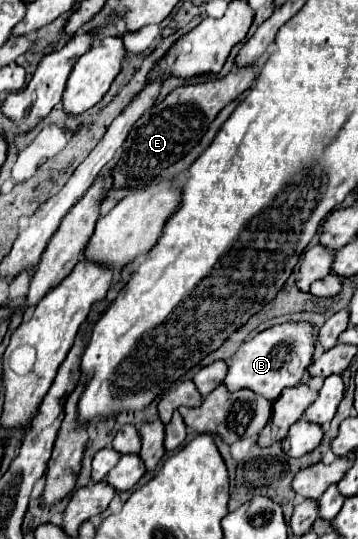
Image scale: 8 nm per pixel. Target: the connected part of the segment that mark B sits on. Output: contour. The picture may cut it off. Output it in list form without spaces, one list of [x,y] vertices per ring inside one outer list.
[[[288,321],[282,325],[274,325],[270,329],[264,329],[262,333],[258,333],[254,339],[250,339],[238,349],[238,353],[230,361],[224,385],[228,387],[228,391],[238,391],[248,387],[252,391],[258,391],[260,395],[266,395],[266,399],[276,401],[282,389],[300,383],[304,371],[312,363],[316,349],[318,349],[318,335],[314,323]]]

